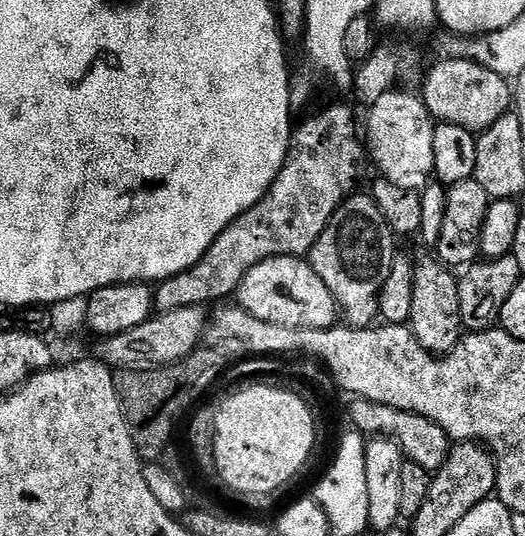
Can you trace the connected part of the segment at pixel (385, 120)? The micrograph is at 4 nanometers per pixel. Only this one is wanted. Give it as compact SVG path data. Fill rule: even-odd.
M399 91L384 93L383 96L379 96L375 104L368 107L365 142L372 165L374 162L382 177L404 190L419 192L425 188L426 180L434 175L435 126L425 103L416 93Z

